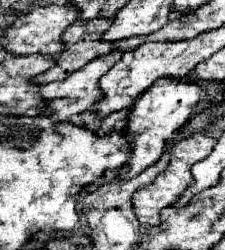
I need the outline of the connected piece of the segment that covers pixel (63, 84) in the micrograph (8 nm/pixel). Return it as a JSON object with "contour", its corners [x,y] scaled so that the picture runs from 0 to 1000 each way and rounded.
{"contour":[[[524,212],[453,220],[364,276],[311,292],[284,324],[231,324],[213,340],[178,348],[178,388],[204,412],[213,460],[249,460],[258,484],[302,484],[320,460],[373,452],[409,436],[436,396],[453,396],[453,372],[436,356],[436,308],[471,292],[516,244],[533,236]]]}

